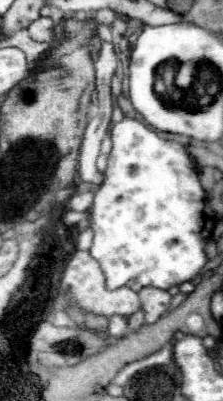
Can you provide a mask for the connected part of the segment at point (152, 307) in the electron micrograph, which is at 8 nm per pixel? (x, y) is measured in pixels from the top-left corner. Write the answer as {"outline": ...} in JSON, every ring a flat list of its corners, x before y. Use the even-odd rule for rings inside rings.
{"outline":[[144,287,140,293,142,299,142,311,146,315,146,323,154,323,158,321,170,305,170,293,156,289,156,287]]}

